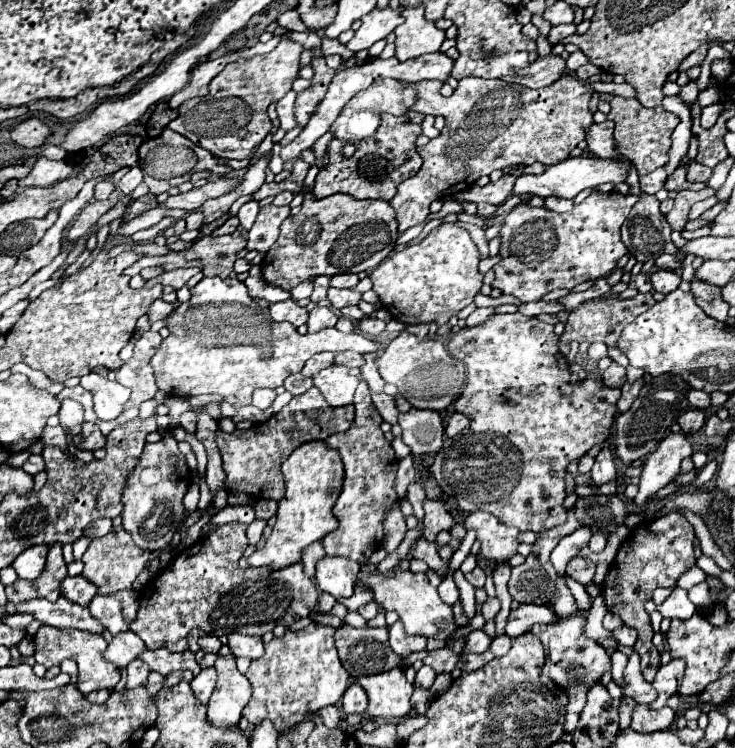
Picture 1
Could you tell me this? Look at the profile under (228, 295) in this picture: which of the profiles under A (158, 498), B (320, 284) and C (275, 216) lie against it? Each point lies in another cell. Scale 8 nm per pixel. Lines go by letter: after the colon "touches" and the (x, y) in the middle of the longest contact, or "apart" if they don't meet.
A: touches (178, 396)
B: apart
C: apart

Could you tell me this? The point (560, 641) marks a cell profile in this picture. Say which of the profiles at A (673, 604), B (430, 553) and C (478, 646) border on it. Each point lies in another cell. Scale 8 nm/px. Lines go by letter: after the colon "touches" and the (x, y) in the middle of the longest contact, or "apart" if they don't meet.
A: apart
B: apart
C: apart

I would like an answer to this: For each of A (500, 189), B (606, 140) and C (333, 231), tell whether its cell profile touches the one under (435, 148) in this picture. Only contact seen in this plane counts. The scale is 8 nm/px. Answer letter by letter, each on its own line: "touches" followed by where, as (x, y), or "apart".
A: touches (463, 190)
B: touches (585, 133)
C: touches (395, 216)

